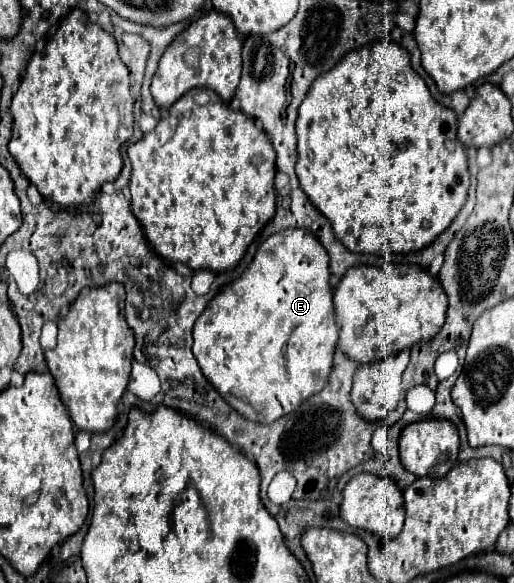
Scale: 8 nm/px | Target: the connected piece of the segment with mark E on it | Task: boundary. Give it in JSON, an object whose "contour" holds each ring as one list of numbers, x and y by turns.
{"contour":[[285,229,263,241,249,269,211,299,207,309,197,317,193,327,193,355,205,379,245,419,273,423,327,385,339,337,329,277,327,251,319,245,319,239,307,233,307,229]]}

